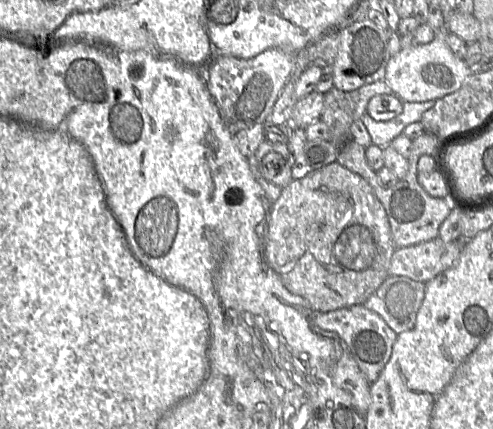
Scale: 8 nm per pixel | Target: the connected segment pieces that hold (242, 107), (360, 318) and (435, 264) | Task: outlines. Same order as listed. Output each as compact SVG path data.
M277 48L267 49L250 59L220 56L209 62L206 85L232 134L264 122L292 73L293 63L294 55Z
M352 305L333 311L315 313L314 323L321 329L339 335L369 384L379 378L390 359L397 333L377 313L364 305Z
M437 237L397 248L391 257L389 274L426 283L456 263L463 241L460 238L445 242Z

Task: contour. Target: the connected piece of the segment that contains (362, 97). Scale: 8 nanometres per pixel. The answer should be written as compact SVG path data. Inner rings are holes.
M384 80L366 84L350 92L332 87L324 93L320 120L328 128L328 141L339 150L353 140L351 124L361 119L369 100L381 94L393 94Z

